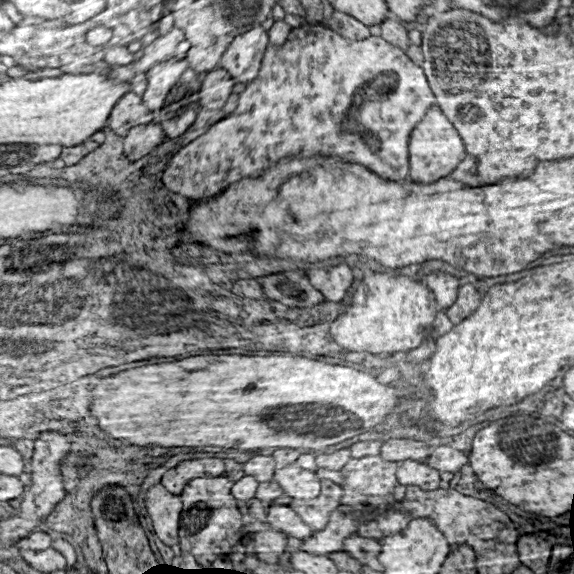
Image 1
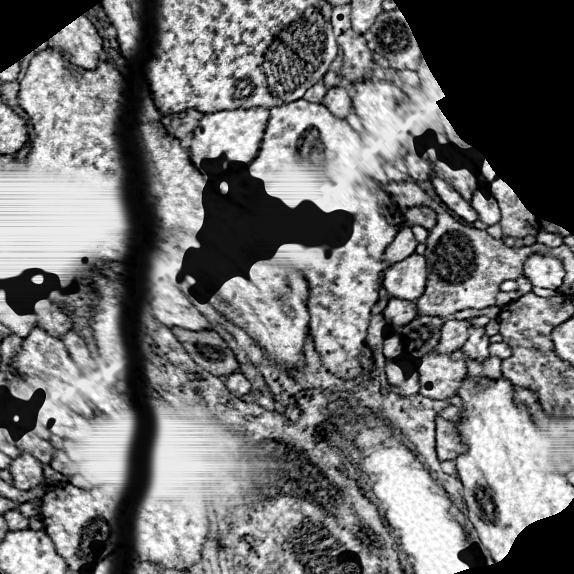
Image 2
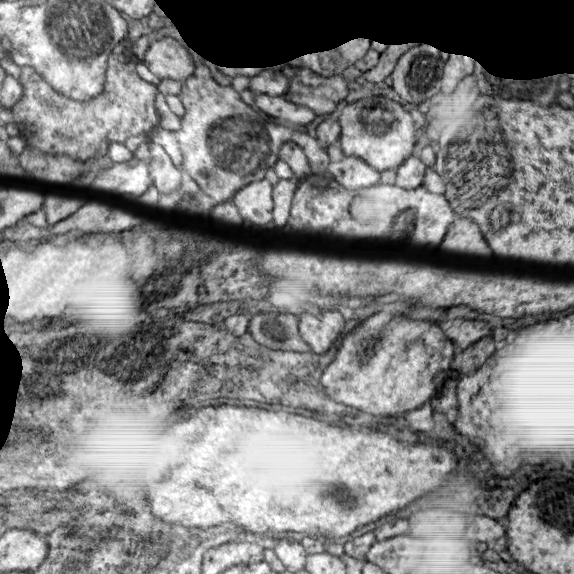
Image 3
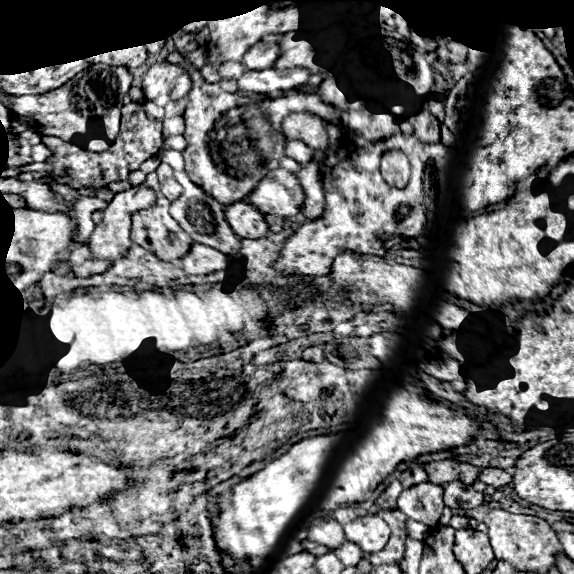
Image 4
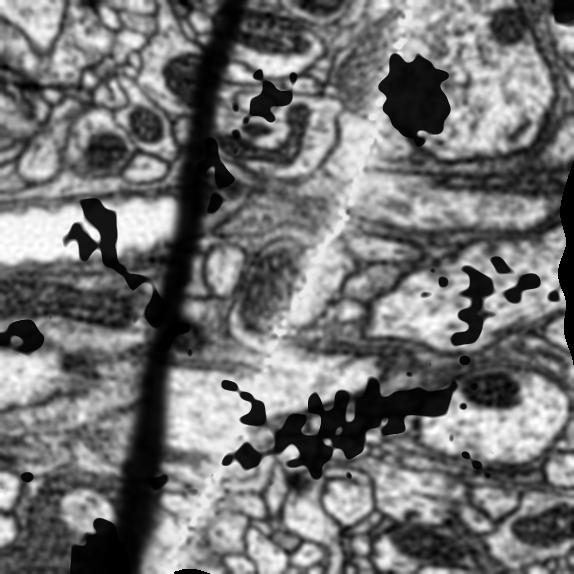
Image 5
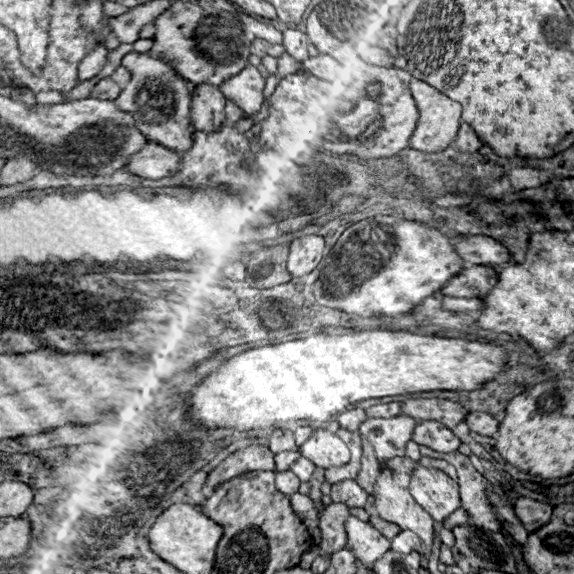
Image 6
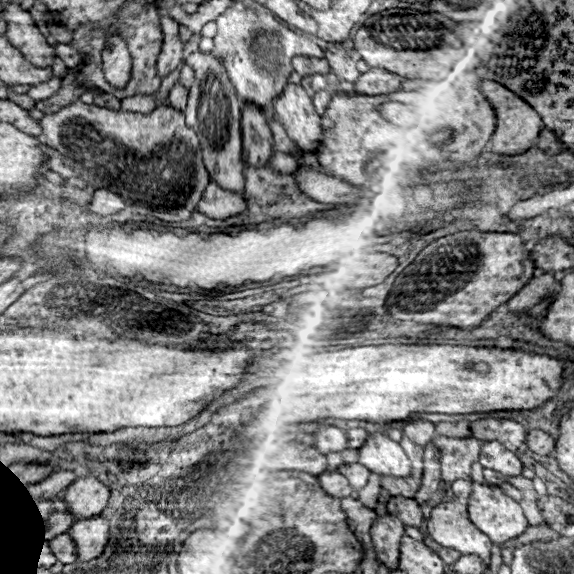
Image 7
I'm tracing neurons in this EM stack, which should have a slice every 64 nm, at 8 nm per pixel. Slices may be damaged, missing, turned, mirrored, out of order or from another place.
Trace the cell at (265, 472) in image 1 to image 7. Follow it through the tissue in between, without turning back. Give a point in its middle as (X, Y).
(331, 439)

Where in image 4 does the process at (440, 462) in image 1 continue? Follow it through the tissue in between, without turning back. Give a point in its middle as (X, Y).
(496, 477)

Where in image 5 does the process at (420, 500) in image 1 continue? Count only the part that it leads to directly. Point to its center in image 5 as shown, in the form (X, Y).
(416, 497)

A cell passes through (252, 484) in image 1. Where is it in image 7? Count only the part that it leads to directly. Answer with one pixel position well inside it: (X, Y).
(336, 484)

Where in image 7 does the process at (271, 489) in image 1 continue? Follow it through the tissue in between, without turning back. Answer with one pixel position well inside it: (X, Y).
(359, 476)

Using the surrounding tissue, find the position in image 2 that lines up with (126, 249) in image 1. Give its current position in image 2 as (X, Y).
(321, 454)

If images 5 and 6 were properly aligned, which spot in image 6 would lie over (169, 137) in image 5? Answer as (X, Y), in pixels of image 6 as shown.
(180, 119)

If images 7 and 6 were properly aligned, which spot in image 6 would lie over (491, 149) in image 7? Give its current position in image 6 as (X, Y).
(413, 141)

